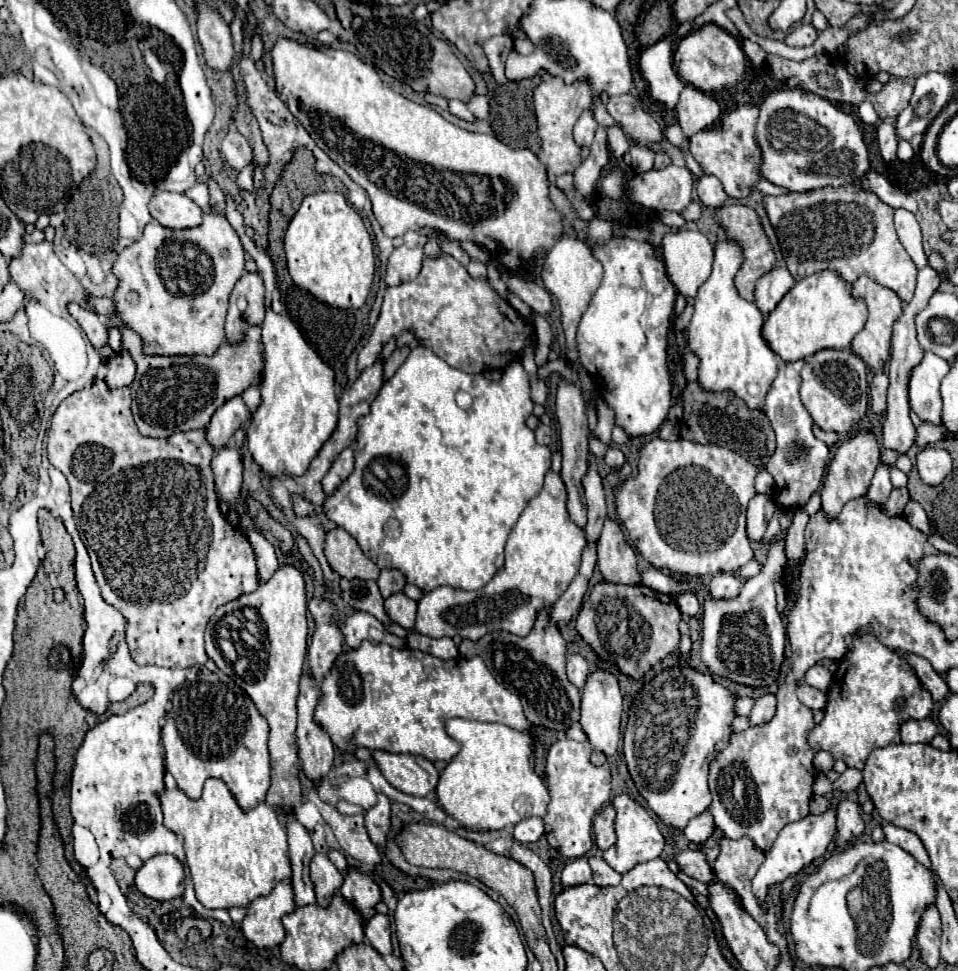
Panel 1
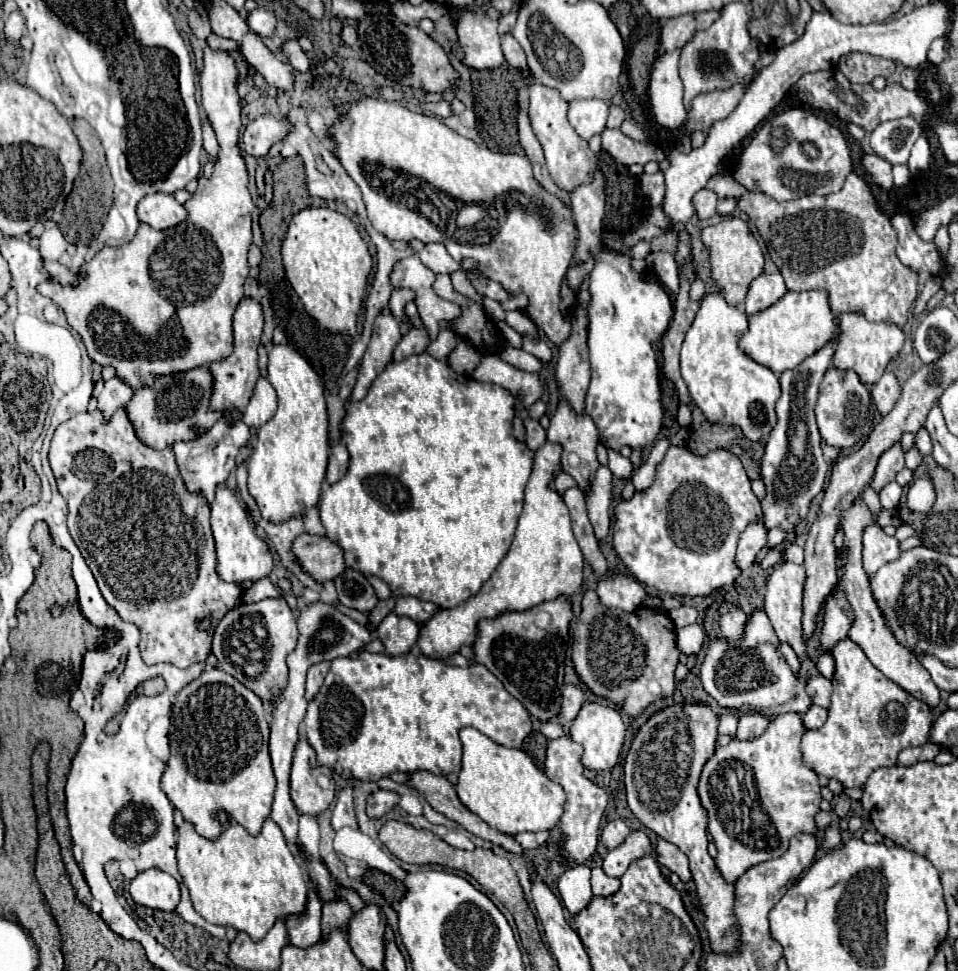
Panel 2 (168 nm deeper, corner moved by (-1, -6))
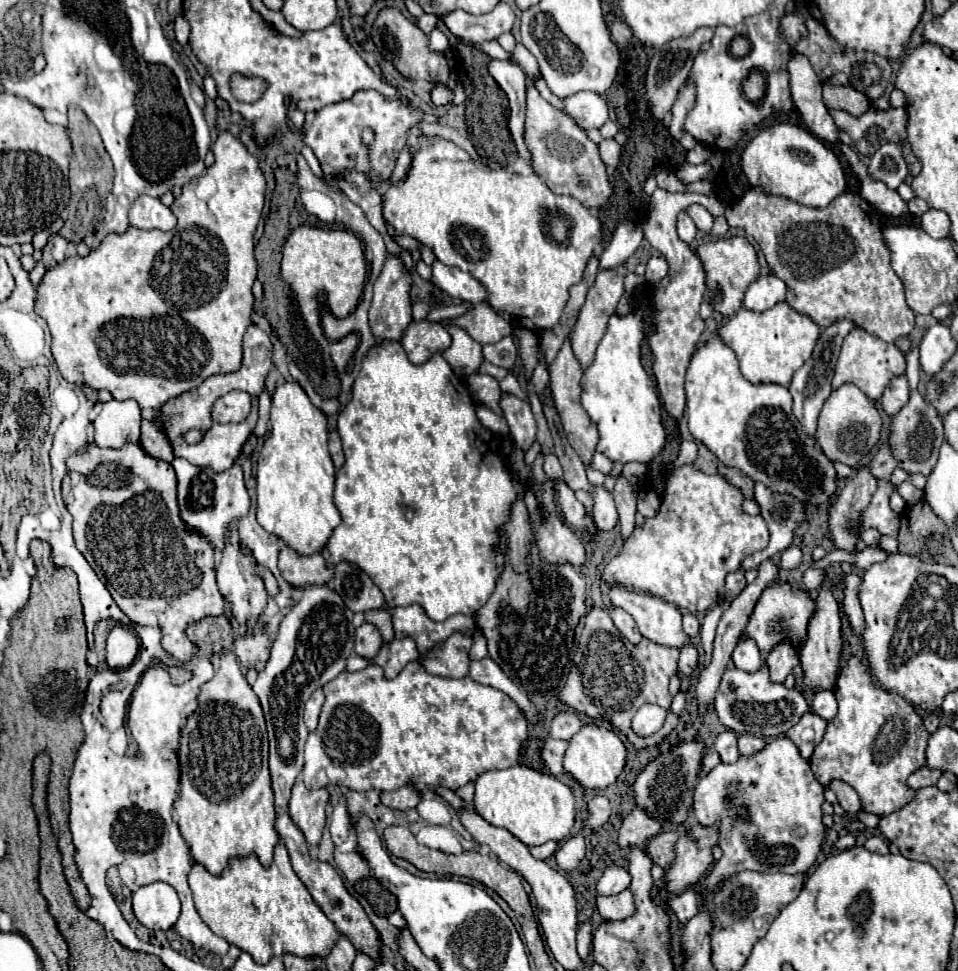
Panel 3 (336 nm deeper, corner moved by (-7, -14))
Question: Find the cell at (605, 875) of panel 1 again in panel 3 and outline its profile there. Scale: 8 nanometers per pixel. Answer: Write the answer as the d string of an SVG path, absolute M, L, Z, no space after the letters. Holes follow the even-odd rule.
M622 890L620 894L614 894L614 896L598 896L596 906L604 920L624 920L632 916L632 910L634 910L632 892Z

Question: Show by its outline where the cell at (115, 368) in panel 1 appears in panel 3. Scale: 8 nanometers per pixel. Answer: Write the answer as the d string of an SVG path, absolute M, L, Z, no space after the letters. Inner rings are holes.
M110 400L100 404L100 414L94 420L94 428L96 428L96 436L94 442L100 448L120 448L124 446L124 442L132 440L138 442L140 438L140 406L136 400Z

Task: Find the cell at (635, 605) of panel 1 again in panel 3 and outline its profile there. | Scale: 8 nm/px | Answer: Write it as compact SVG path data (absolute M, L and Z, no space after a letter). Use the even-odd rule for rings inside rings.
M592 606L586 614L578 650L574 654L568 680L560 692L560 700L572 710L584 712L590 718L610 720L612 726L616 726L622 734L626 734L626 738L636 748L644 748L658 744L678 724L678 716L670 710L672 696L668 692L668 682L676 672L678 672L676 648L660 646L648 638L642 638L638 644L630 644L620 634L620 630L616 630L608 612L604 608ZM644 704L658 704L668 712L664 726L652 736L638 736L630 726L634 714Z

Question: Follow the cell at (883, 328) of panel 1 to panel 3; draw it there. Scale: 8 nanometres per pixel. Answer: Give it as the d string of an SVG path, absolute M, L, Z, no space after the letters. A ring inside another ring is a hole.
M854 328L850 330L850 334L844 338L844 344L842 344L842 350L840 350L840 356L838 356L838 364L836 364L836 370L834 370L834 380L832 380L832 388L840 388L842 384L846 382L852 382L856 384L870 400L878 400L886 388L886 384L894 378L894 376L900 376L904 374L906 370L906 360L904 360L904 354L902 350L896 346L896 344L886 344L882 342L880 338L860 330L860 328Z

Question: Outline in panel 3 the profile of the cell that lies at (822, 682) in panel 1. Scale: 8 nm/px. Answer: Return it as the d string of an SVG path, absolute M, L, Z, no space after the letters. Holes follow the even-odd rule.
M818 690L814 694L814 700L812 700L812 710L822 716L824 720L832 720L838 712L838 704L836 704L836 698L834 698L834 692L832 690Z

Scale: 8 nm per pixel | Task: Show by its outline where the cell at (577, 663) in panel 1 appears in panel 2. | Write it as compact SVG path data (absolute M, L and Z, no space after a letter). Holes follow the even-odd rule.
M566 686L562 690L562 714L558 714L558 722L562 726L570 724L578 716L582 702L584 702L582 690L576 688L576 686Z

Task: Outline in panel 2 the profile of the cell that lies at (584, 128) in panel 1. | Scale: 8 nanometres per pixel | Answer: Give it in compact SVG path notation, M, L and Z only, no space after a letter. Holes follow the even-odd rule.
M578 98L568 102L568 120L574 126L574 130L586 140L590 140L594 134L600 134L606 128L606 118L608 104L598 98Z

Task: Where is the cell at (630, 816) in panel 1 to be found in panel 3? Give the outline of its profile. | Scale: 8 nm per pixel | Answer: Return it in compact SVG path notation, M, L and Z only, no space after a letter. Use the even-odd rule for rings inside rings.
M608 866L598 882L598 894L618 894L630 886L630 872L624 866Z

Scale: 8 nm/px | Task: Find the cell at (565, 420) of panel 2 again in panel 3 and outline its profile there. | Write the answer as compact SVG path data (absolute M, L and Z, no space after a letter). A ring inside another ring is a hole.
M570 340L564 342L560 354L558 354L558 356L554 358L554 362L550 364L550 378L552 378L552 384L550 384L550 386L552 386L552 396L554 396L554 402L556 402L556 410L560 412L560 418L562 418L562 424L564 424L564 432L566 432L566 436L568 436L568 442L570 442L570 446L578 452L578 456L580 456L580 460L582 460L582 464L584 464L584 468L586 468L588 480L590 480L592 484L600 486L600 484L604 482L604 474L598 472L598 470L594 470L594 468L590 466L600 436L598 436L596 426L590 422L588 414L584 412L584 408L582 408L582 404L580 404L580 394L582 394L580 378L582 378L582 370L580 370L580 366L578 366L578 362L576 362L576 358L574 358L574 354L572 354Z

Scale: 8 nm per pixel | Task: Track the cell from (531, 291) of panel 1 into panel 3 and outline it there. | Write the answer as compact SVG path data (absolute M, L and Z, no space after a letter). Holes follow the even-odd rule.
M438 260L432 266L432 284L448 296L466 300L470 304L484 304L488 300L488 290L472 274L446 266Z

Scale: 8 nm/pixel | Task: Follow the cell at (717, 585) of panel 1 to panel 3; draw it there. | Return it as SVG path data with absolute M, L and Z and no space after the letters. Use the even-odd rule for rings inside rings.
M744 638L738 642L738 646L732 652L732 662L736 668L752 672L758 670L762 664L762 656L760 656L760 648L752 638Z

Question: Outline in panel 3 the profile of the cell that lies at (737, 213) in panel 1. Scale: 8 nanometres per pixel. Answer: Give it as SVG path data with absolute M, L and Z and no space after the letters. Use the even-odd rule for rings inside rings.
M732 236L732 238L720 238L716 242L700 244L696 248L696 254L704 264L706 286L712 294L714 310L718 310L724 316L738 314L738 310L742 308L746 288L760 276L760 262L754 246L744 236ZM722 288L724 288L724 296L722 296Z

